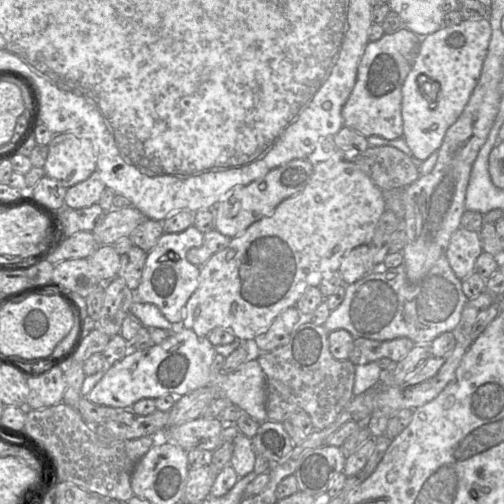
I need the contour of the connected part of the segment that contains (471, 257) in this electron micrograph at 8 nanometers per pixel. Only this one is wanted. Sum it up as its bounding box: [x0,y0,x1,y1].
[445,227,482,280]

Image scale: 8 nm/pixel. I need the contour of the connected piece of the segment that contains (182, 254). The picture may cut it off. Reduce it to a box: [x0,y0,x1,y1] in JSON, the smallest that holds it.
[135,225,204,326]

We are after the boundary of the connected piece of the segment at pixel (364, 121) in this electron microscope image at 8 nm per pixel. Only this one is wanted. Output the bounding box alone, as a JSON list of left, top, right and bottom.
[342,27,422,140]

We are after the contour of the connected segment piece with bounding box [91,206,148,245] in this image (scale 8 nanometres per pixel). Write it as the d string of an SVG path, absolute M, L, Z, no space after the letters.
M133 206L105 211L91 231L99 245L112 245L148 219Z

